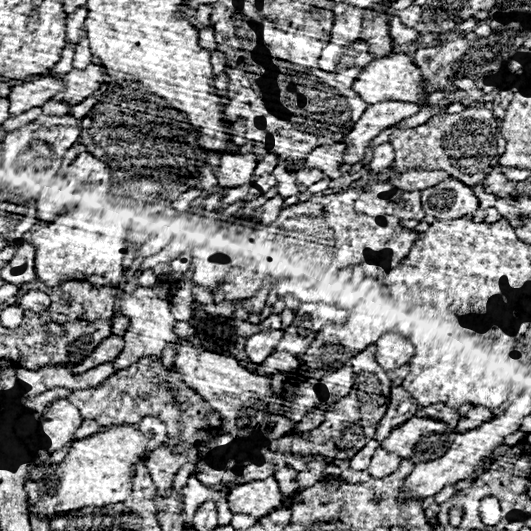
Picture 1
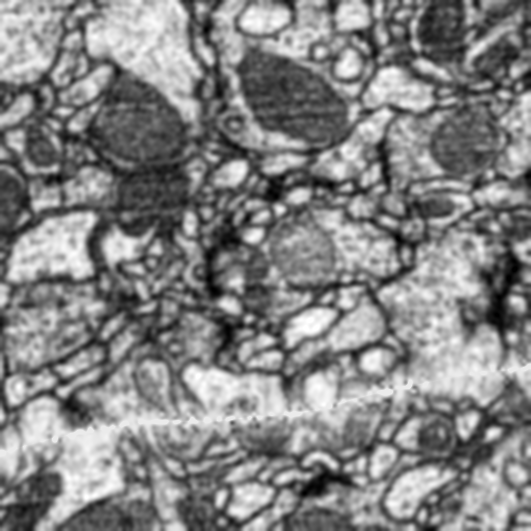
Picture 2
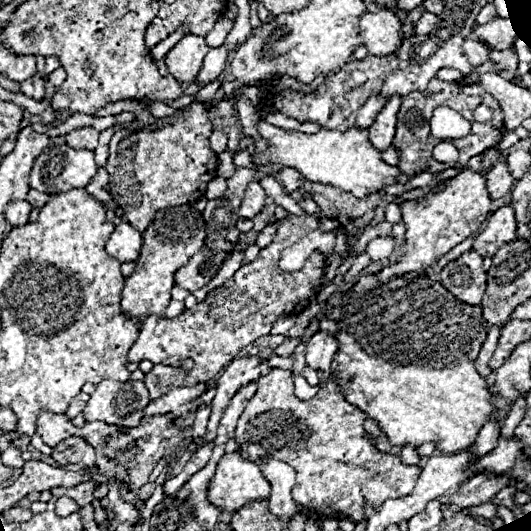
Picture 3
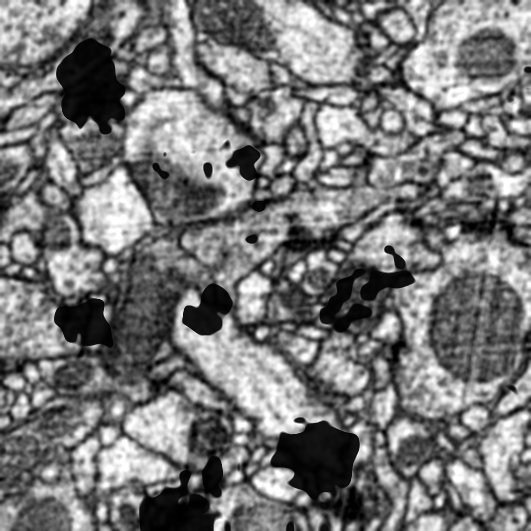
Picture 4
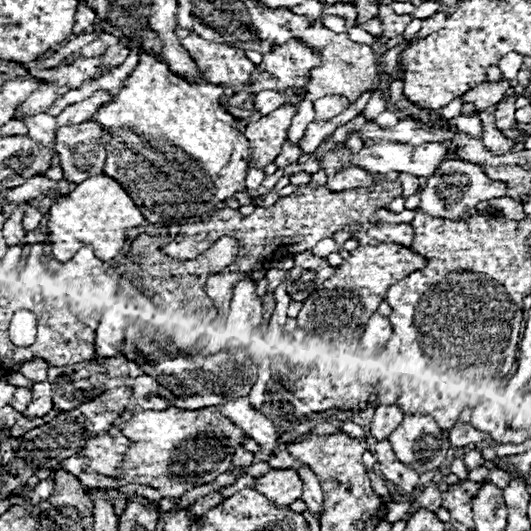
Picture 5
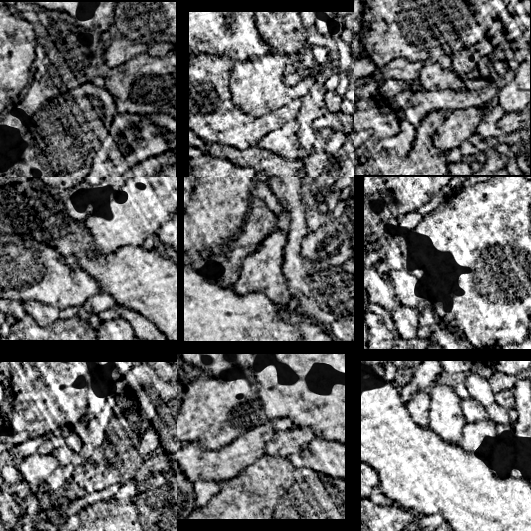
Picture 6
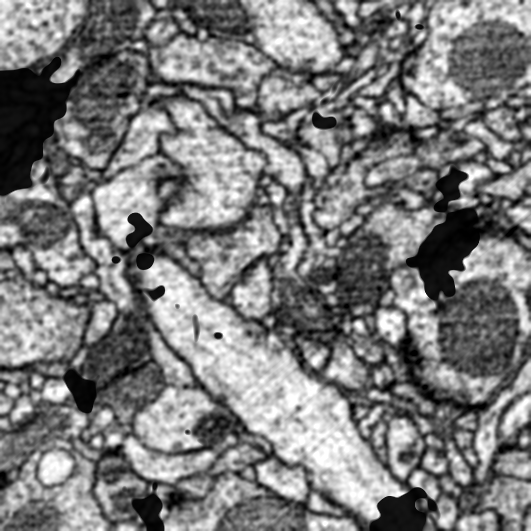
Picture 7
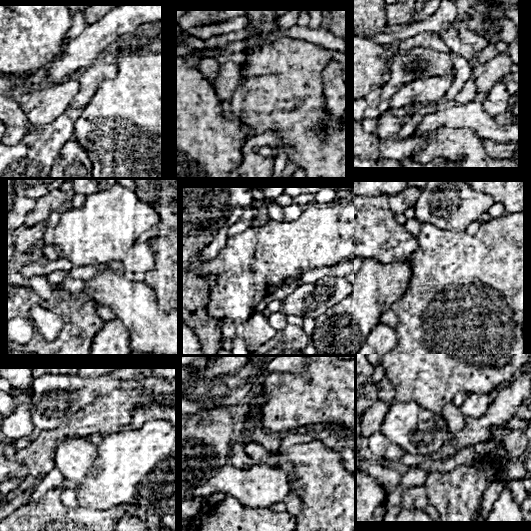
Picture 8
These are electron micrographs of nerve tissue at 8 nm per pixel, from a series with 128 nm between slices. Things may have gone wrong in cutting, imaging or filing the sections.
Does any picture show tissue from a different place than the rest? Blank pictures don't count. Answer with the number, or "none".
none

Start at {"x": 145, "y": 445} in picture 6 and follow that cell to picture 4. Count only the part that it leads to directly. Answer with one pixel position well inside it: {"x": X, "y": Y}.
{"x": 83, "y": 459}

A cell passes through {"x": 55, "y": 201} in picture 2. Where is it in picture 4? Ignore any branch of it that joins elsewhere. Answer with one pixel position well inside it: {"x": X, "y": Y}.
{"x": 25, "y": 251}

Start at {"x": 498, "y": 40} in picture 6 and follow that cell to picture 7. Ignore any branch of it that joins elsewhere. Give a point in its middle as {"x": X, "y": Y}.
{"x": 501, "y": 121}

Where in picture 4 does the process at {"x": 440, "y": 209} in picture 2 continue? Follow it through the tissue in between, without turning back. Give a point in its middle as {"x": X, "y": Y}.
{"x": 488, "y": 181}

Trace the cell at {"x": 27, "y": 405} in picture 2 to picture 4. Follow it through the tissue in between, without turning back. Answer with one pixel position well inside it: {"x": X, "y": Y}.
{"x": 118, "y": 465}

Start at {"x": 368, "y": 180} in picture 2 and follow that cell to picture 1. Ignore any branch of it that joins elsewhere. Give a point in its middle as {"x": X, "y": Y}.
{"x": 384, "y": 156}

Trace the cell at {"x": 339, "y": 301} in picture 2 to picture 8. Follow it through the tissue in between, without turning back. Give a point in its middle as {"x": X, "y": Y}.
{"x": 309, "y": 300}

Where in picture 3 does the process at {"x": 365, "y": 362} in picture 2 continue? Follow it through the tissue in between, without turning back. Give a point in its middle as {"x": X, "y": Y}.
{"x": 124, "y": 244}

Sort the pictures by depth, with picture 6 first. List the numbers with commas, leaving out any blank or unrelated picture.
6, 7, 4, 5, 8, 3, 1, 2

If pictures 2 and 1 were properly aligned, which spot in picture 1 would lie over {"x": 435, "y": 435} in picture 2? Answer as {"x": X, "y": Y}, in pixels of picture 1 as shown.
{"x": 433, "y": 440}

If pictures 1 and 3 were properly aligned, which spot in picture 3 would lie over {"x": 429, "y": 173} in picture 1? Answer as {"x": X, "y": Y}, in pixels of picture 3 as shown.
{"x": 147, "y": 416}

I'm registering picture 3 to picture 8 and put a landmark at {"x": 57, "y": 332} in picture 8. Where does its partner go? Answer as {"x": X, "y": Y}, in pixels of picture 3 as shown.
{"x": 436, "y": 119}

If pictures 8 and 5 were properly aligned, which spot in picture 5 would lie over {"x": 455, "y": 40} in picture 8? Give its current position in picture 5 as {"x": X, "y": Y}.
{"x": 459, "y": 47}

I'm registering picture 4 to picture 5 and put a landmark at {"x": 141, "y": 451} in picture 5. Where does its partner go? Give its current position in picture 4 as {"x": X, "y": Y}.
{"x": 132, "y": 448}

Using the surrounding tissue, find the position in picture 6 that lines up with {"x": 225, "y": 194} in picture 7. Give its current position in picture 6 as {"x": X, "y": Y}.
{"x": 217, "y": 191}

